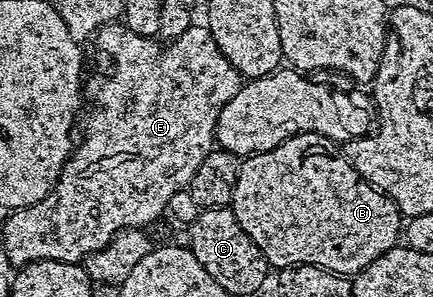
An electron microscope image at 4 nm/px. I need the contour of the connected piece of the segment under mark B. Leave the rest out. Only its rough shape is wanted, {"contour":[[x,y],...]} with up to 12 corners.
{"contour":[[321,134],[239,163],[230,209],[269,267],[355,276],[400,209]]}

